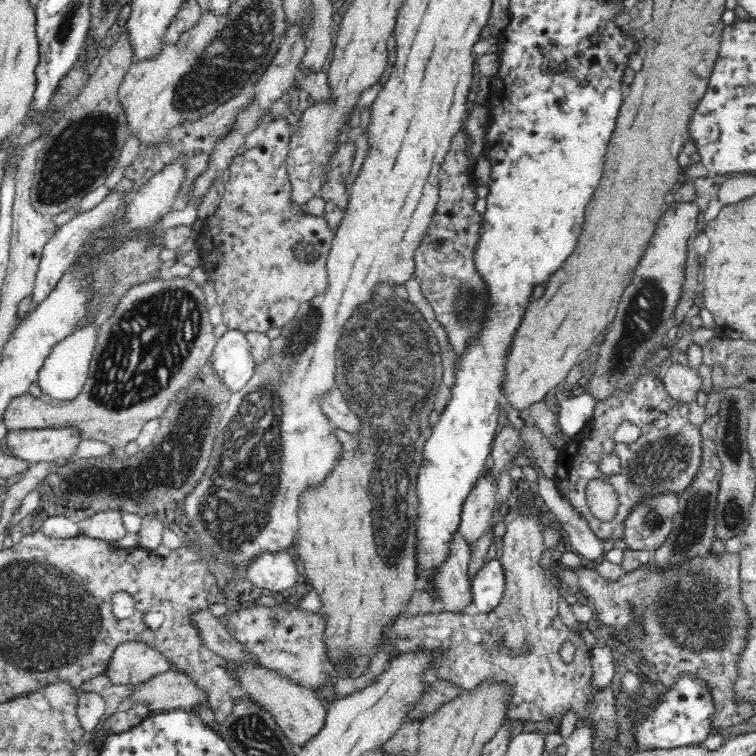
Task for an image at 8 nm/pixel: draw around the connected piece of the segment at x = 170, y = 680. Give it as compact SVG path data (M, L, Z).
M173 667L150 680L144 681L130 694L134 702L148 705L151 710L198 710L208 703L207 692L185 672Z

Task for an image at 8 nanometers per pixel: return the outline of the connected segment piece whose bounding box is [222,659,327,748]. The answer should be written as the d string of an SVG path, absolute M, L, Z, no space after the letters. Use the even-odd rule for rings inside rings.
M224 659L223 668L230 676L238 681L245 696L258 704L274 718L278 727L296 748L300 748L311 736L316 735L322 728L327 714L327 708L321 704L318 693L313 688L302 686L293 679L280 674L277 670L261 666L257 661L241 662L240 659Z

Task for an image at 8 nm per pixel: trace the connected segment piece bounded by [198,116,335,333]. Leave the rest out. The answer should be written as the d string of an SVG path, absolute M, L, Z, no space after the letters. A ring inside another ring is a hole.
M285 117L271 118L267 121L266 133L263 141L251 149L243 149L240 155L233 158L229 166L229 178L225 182L225 193L219 203L218 208L214 211L211 217L205 219L202 228L200 228L200 258L201 265L206 268L209 280L213 281L214 289L217 293L217 305L223 314L222 323L228 329L238 329L242 332L248 330L258 330L266 333L270 328L281 328L291 318L294 318L296 310L303 304L308 303L319 292L326 291L326 271L325 262L327 252L331 245L331 241L335 236L335 231L330 229L324 217L311 215L310 213L302 212L290 204L290 181L287 178L287 154L289 150L288 142L290 142L291 126L286 121Z

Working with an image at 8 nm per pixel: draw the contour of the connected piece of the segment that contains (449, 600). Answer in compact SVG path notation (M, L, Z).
M459 529L452 532L448 542L448 556L434 568L434 574L427 579L427 588L443 612L460 614L473 610L473 594L468 577L468 564L472 545Z

